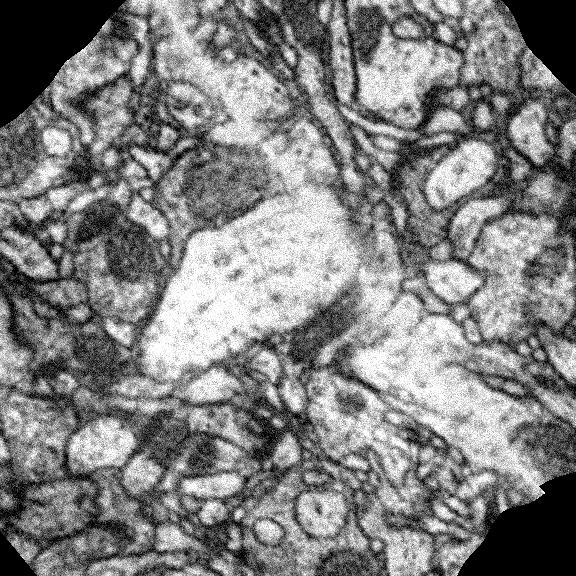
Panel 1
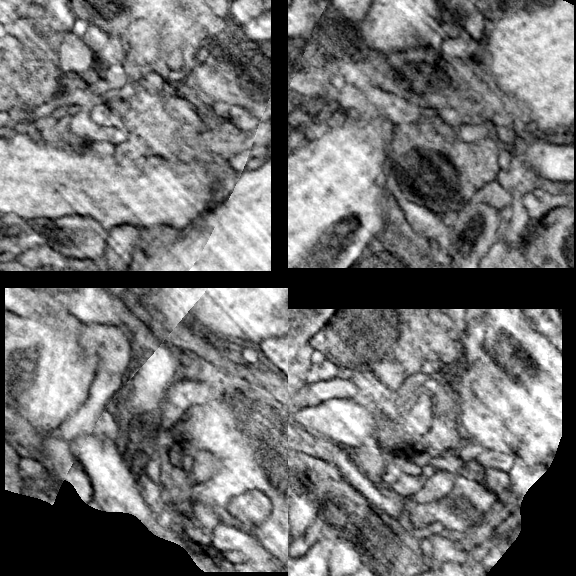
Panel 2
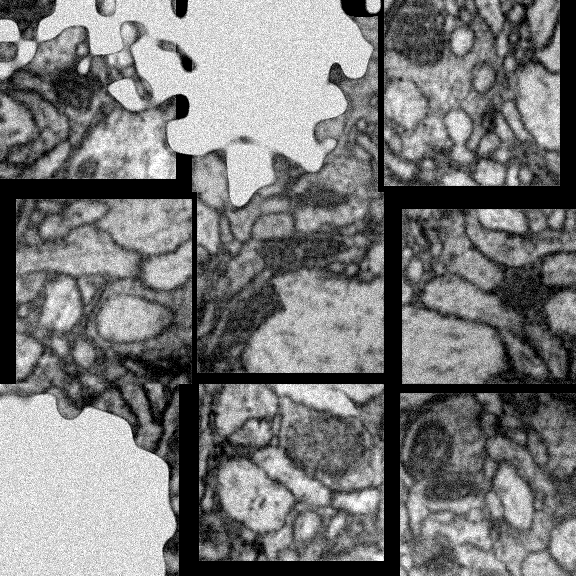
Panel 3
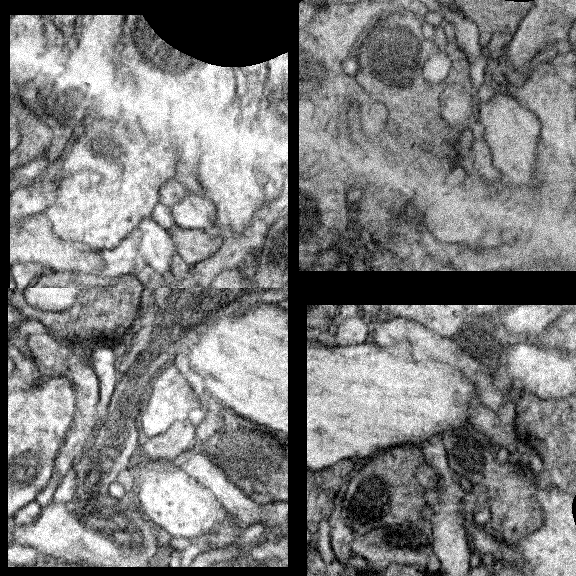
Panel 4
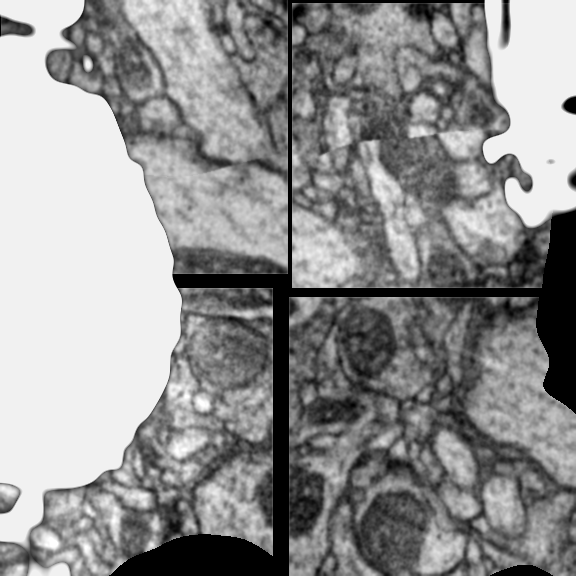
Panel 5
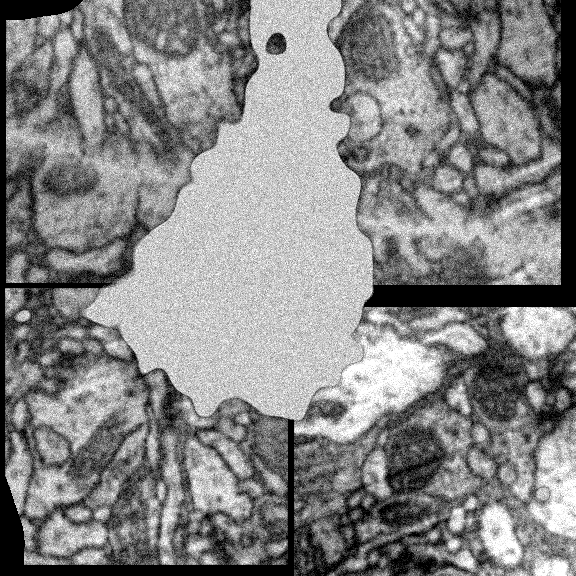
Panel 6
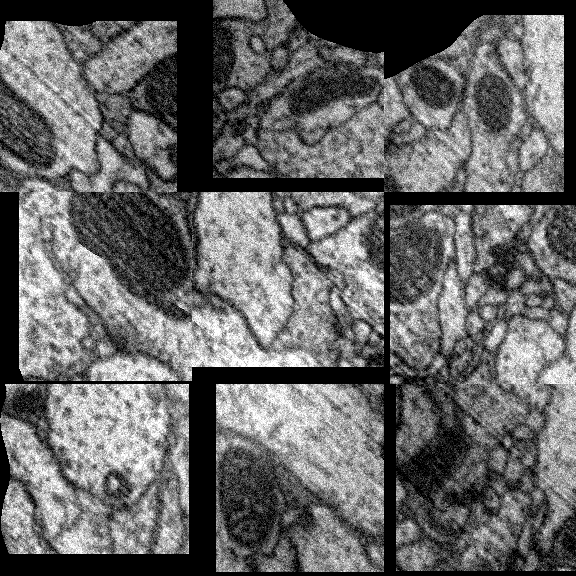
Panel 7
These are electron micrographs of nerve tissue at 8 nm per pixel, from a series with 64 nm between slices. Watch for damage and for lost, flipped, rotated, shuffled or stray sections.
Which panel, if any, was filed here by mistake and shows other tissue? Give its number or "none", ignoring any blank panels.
7

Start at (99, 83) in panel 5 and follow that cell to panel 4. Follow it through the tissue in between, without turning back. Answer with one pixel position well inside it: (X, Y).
(158, 245)

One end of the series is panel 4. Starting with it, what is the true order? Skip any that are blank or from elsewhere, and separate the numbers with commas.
4, 3, 1, 6, 2, 5

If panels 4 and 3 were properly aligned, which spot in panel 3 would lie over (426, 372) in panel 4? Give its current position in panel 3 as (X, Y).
(474, 327)

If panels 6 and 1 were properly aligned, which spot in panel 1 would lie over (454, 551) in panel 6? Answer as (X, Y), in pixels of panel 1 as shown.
(44, 207)

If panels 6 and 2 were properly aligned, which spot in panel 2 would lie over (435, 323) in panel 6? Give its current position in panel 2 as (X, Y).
(338, 89)

